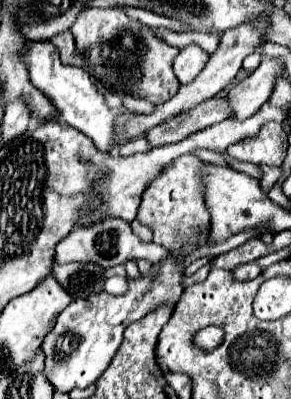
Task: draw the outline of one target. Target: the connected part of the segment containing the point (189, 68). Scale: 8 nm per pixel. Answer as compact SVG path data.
M189 44L183 50L179 50L177 58L173 62L173 70L181 84L191 82L204 68L209 60L209 54L201 50L197 44Z

